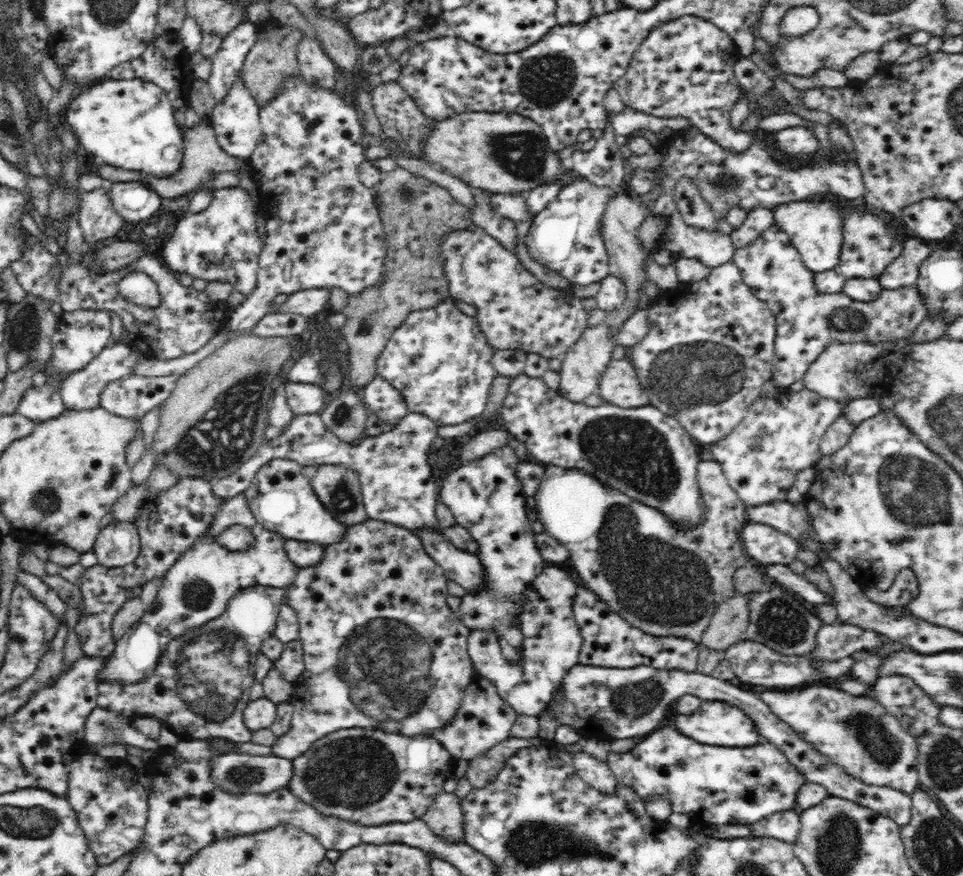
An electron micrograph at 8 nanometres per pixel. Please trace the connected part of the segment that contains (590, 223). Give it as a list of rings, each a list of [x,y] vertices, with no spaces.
[[[576,176],[576,180],[562,188],[558,196],[534,216],[525,243],[530,256],[538,264],[566,278],[572,286],[588,286],[606,278],[610,274],[610,264],[600,235],[600,220],[603,219],[604,204],[620,194],[620,187],[598,187],[584,177]]]

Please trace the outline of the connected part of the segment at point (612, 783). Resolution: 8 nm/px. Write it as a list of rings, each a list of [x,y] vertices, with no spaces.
[[[586,751],[570,755],[577,774],[584,782],[604,794],[612,794],[618,790],[619,782],[610,771],[607,761],[598,760]]]

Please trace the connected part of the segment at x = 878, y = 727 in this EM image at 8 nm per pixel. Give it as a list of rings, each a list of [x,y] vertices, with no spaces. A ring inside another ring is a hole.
[[[816,685],[792,692],[764,692],[760,698],[782,722],[826,755],[830,763],[841,766],[845,774],[862,783],[892,787],[910,796],[920,787],[916,739],[878,701]]]

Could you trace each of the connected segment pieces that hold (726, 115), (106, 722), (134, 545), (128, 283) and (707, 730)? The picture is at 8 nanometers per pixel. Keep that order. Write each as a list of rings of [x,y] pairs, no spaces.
[[[682,16],[654,28],[628,64],[625,76],[613,86],[625,107],[658,118],[687,118],[692,126],[712,137],[720,146],[736,151],[747,150],[753,142],[753,134],[740,133],[731,125],[730,111],[744,94],[734,71],[735,62],[742,58],[730,35],[717,28],[709,20],[698,16]]]
[[[96,707],[87,718],[86,745],[106,746],[126,742],[145,752],[155,752],[160,745],[134,728],[133,718],[118,715],[108,709]]]
[[[116,521],[101,528],[93,554],[99,567],[116,568],[132,563],[139,556],[141,548],[136,521]]]
[[[131,272],[122,277],[118,289],[124,299],[137,304],[138,307],[154,310],[155,307],[160,306],[157,284],[144,273]]]
[[[704,702],[696,714],[678,716],[674,727],[702,744],[742,744],[746,748],[763,741],[752,732],[752,720],[740,708],[724,702]]]

